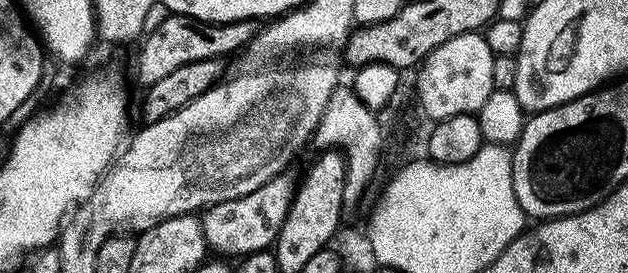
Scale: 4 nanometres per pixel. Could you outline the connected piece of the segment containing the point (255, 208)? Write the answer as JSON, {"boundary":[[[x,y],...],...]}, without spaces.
{"boundary":[[[286,173],[277,175],[272,181],[260,185],[256,193],[248,193],[236,201],[224,201],[214,207],[205,208],[200,222],[207,248],[211,252],[219,251],[222,254],[219,256],[222,257],[230,257],[226,255],[245,257],[253,251],[273,248],[296,190],[295,180],[290,180],[288,176]]]}

